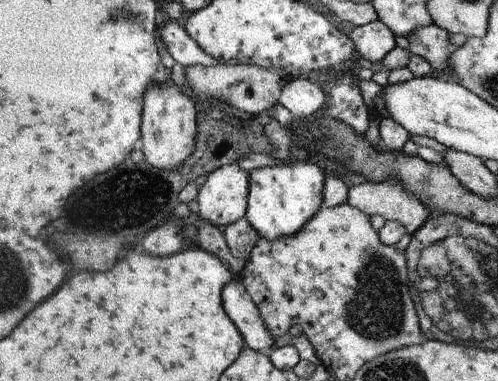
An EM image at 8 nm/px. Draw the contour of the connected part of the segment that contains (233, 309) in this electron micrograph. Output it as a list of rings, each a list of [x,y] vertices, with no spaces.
[[[241,276],[228,280],[222,290],[224,311],[232,323],[241,333],[241,338],[249,348],[254,351],[270,351],[275,337],[269,333],[268,328],[260,317],[257,305],[246,291]]]

